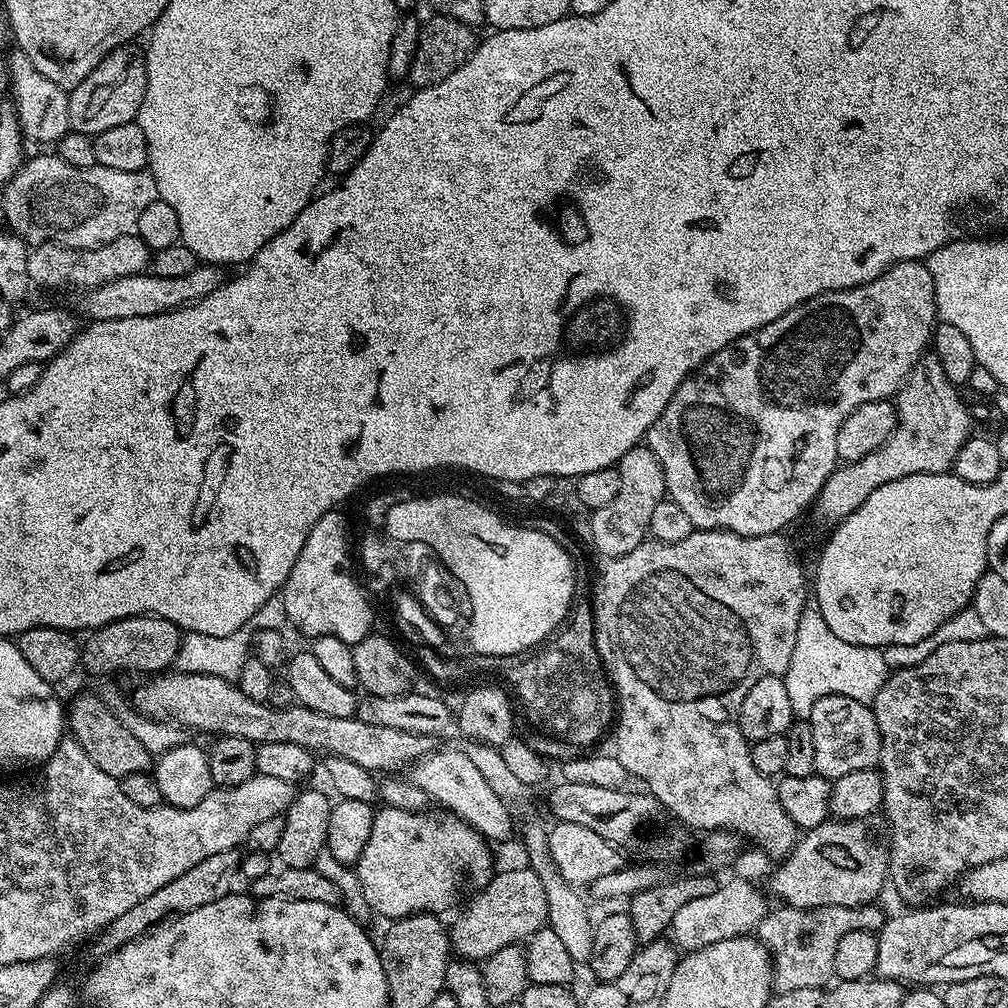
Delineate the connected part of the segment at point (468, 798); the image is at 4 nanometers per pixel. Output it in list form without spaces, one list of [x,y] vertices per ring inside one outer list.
[[[452,748],[446,749],[445,752],[433,750],[411,765],[410,779],[412,783],[417,784],[428,795],[429,801],[436,803],[437,800],[438,803],[448,808],[446,810],[449,813],[456,815],[460,820],[465,820],[472,828],[478,829],[485,840],[489,842],[504,840],[511,834],[512,823],[514,823],[513,815],[508,812],[502,798],[498,798],[498,794],[494,794],[494,790],[490,790],[486,778],[482,778],[482,774],[478,772],[478,766],[474,766],[474,762],[470,762],[467,751],[455,752]]]

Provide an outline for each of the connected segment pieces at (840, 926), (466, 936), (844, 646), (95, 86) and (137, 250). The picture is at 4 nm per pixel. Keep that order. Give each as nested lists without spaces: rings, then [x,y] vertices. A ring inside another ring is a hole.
[[[875,903],[864,904],[861,908],[854,906],[776,907],[764,915],[754,932],[768,948],[768,953],[772,955],[772,986],[778,992],[799,990],[805,986],[824,988],[833,979],[834,949],[838,946],[842,934],[850,934],[850,930],[876,932],[886,919],[886,912],[876,908]]]
[[[531,866],[512,868],[509,872],[497,871],[480,892],[460,912],[460,917],[450,924],[450,948],[459,959],[473,962],[483,962],[490,954],[502,950],[511,944],[519,945],[527,941],[539,928],[548,922],[548,907],[546,906],[546,890],[542,890],[542,878],[534,874]]]
[[[814,606],[805,607],[798,622],[798,642],[794,642],[794,654],[790,654],[790,666],[783,674],[786,695],[790,698],[792,715],[806,718],[812,713],[814,702],[830,694],[842,694],[871,702],[888,681],[890,669],[883,651],[870,646],[854,646],[834,635],[834,630],[826,626],[826,618]]]
[[[136,46],[116,48],[85,80],[68,92],[70,106],[70,129],[87,136],[102,134],[102,130],[111,130],[114,126],[122,126],[135,121],[138,110],[142,106],[142,98],[146,94],[146,56]]]
[[[129,234],[122,238],[114,238],[106,246],[97,248],[64,248],[61,244],[38,244],[28,253],[26,270],[28,271],[29,281],[40,288],[84,288],[80,290],[96,290],[100,285],[124,278],[126,276],[139,276],[147,273],[150,268],[150,250],[140,236]]]

